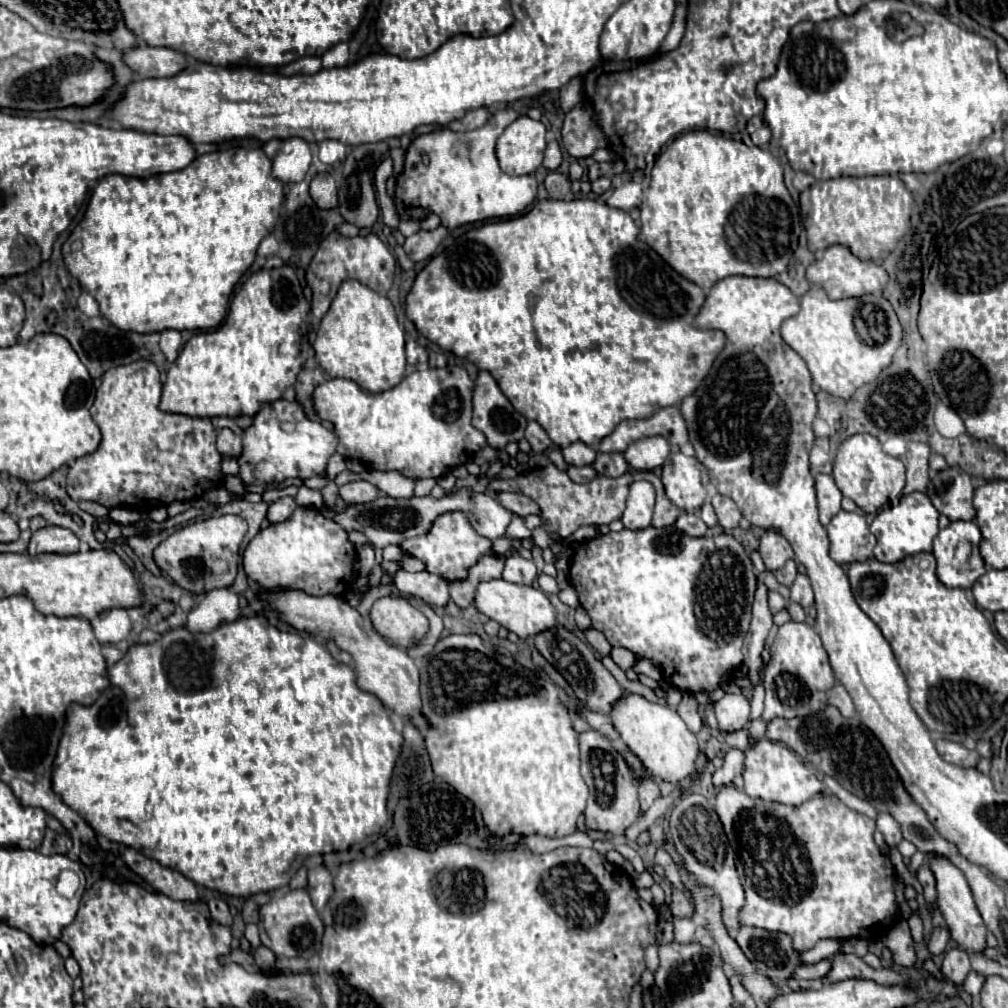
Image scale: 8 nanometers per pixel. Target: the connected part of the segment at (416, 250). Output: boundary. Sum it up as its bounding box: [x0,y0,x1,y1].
[403,226,447,262]

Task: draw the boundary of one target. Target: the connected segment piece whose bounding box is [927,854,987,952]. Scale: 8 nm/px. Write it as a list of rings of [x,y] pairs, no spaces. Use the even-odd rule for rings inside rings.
[[[927,854],[927,862],[935,874],[937,880],[937,906],[939,912],[945,920],[945,924],[949,926],[951,938],[965,950],[965,952],[981,952],[987,948],[987,928],[983,924],[983,918],[979,914],[979,910],[975,908],[973,902],[973,894],[971,888],[965,880],[965,874],[945,856],[939,854]]]

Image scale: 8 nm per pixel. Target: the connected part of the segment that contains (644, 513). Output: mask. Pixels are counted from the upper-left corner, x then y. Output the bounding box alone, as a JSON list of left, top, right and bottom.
[621,480,655,530]

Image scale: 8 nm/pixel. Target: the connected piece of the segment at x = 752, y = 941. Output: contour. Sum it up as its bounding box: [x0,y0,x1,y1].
[735,926,801,982]

